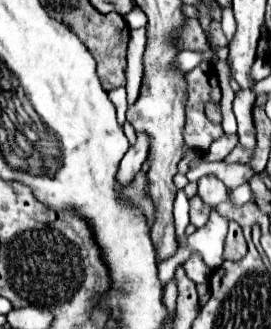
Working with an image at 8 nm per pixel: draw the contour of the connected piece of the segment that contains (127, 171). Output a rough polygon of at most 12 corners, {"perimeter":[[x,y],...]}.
{"perimeter":[[138,134],[118,168],[122,188],[134,182],[148,156],[150,140]]}

